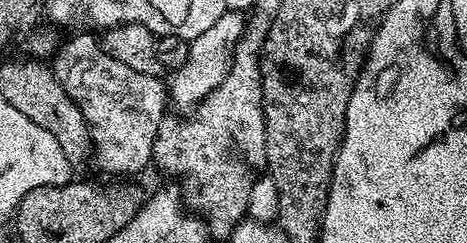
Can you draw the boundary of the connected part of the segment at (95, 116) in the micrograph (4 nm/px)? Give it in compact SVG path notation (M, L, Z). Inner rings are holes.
M73 36L56 49L51 60L53 76L73 99L83 114L93 139L92 159L113 178L133 178L136 172L150 167L155 138L162 120L166 119L167 88L155 76L139 74L111 58L93 36Z

